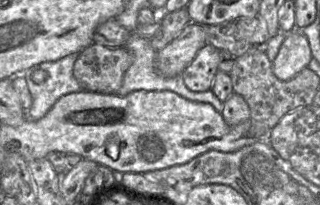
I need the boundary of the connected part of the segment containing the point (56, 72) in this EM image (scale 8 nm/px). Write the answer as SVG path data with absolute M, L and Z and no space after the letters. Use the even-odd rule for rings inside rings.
M78 54L67 55L57 61L43 62L22 72L32 96L32 105L26 111L26 120L37 121L43 118L62 96L83 91L73 75L73 66ZM35 70L47 73L44 82L37 84L32 80Z

